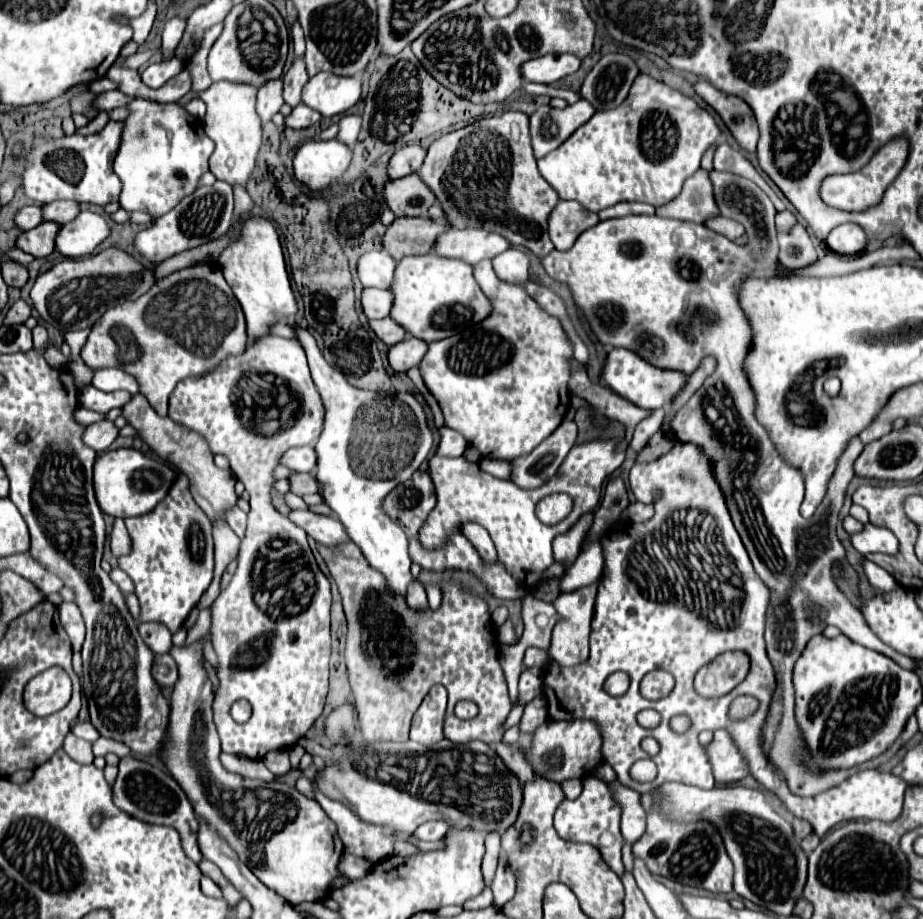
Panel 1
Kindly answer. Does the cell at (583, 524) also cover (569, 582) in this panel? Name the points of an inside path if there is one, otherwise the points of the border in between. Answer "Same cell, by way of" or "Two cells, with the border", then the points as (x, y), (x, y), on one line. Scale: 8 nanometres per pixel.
Two cells, with the border (564, 572), (567, 572), (573, 566), (575, 559), (577, 559), (579, 553), (581, 552), (581, 547), (584, 543), (584, 540), (587, 539)

